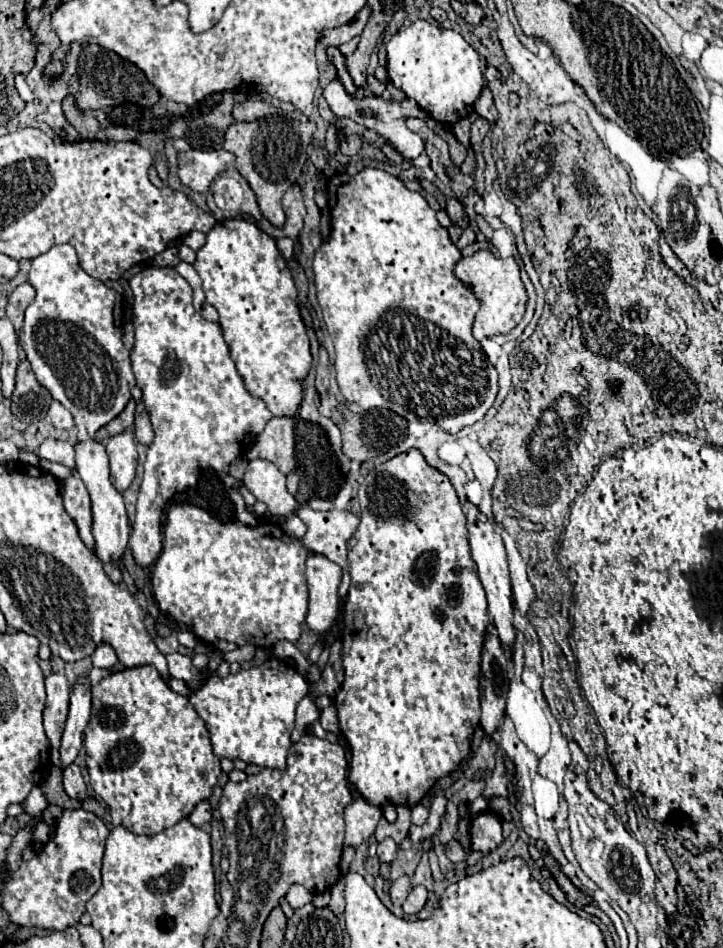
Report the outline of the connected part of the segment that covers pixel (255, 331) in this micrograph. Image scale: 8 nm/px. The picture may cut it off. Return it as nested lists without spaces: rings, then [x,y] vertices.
[[[241,218],[223,220],[217,222],[207,234],[207,242],[203,248],[197,250],[197,260],[193,266],[203,280],[203,292],[207,296],[207,302],[219,312],[219,326],[229,346],[231,360],[235,362],[237,372],[243,378],[245,390],[251,396],[261,398],[273,416],[293,416],[299,410],[301,382],[307,378],[313,358],[309,352],[305,324],[299,314],[293,274],[287,268],[287,262],[279,252],[275,240],[263,230],[259,230],[253,222]]]

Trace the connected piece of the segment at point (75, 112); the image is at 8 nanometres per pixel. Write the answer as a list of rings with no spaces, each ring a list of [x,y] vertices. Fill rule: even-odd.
[[[71,77],[69,81],[69,94],[65,100],[62,101],[62,110],[65,110],[67,122],[79,132],[81,140],[93,140],[95,134],[99,132],[99,122],[97,122],[93,116],[81,112],[81,110],[75,106],[75,94],[78,92],[78,88],[79,82],[77,77]]]

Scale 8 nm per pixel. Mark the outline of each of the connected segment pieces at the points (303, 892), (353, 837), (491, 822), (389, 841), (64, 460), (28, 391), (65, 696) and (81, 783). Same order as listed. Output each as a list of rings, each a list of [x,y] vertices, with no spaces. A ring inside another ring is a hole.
[[[293,884],[289,888],[289,892],[287,892],[285,898],[287,898],[287,902],[289,902],[291,908],[301,908],[301,906],[305,906],[305,904],[311,902],[311,892],[307,888],[303,888],[301,884]]]
[[[355,798],[345,808],[345,846],[359,848],[375,832],[375,826],[381,818],[381,808],[369,804],[363,798]]]
[[[483,812],[471,822],[471,848],[473,850],[489,852],[497,848],[501,842],[503,842],[501,822],[497,816],[493,816],[491,812]]]
[[[385,838],[377,846],[377,858],[381,862],[393,862],[397,858],[397,850],[399,850],[399,846],[393,842],[393,838]]]
[[[47,438],[41,446],[39,446],[39,456],[43,456],[45,460],[55,460],[61,462],[65,466],[73,466],[75,468],[75,450],[69,442],[63,440],[55,440],[55,438]]]
[[[27,360],[19,362],[17,368],[17,386],[11,398],[11,410],[13,414],[23,422],[37,422],[43,420],[49,406],[51,406],[51,394],[47,388],[43,388],[29,366]]]
[[[51,674],[47,684],[47,708],[43,710],[43,728],[50,742],[50,758],[54,766],[59,766],[59,740],[65,728],[69,710],[69,682],[63,674]]]
[[[71,764],[63,770],[63,786],[65,786],[65,792],[69,794],[69,798],[83,800],[87,796],[87,786],[85,786],[85,780],[83,780],[77,764]]]

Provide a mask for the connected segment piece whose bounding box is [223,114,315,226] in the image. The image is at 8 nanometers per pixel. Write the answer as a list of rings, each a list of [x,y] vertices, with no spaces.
[[[281,114],[261,118],[257,122],[237,122],[225,132],[223,148],[235,154],[235,168],[249,182],[257,196],[261,214],[275,226],[283,226],[285,212],[281,208],[281,198],[285,190],[297,182],[301,168],[307,160],[307,148],[315,132],[315,122],[293,120]]]

